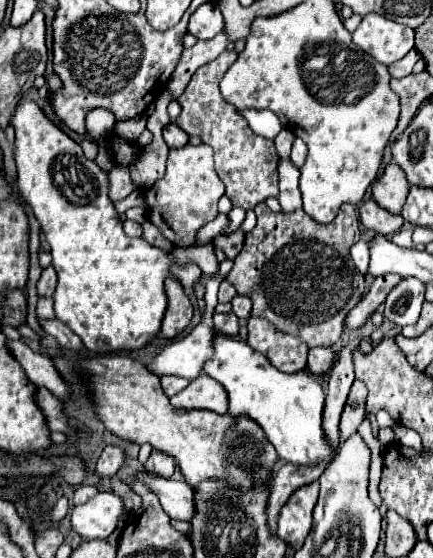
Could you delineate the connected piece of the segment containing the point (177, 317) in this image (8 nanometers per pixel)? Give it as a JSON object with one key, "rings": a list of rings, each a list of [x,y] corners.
{"rings":[[[168,275],[166,279],[166,295],[168,295],[168,309],[162,321],[162,335],[174,339],[192,319],[192,303],[184,293],[184,287],[178,279]]]}

